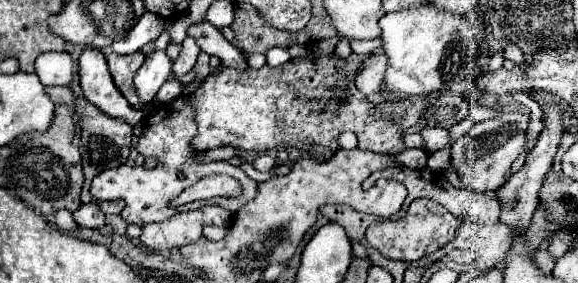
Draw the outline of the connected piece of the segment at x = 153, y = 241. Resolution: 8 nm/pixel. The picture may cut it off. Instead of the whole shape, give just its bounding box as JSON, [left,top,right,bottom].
[141,206,233,250]

